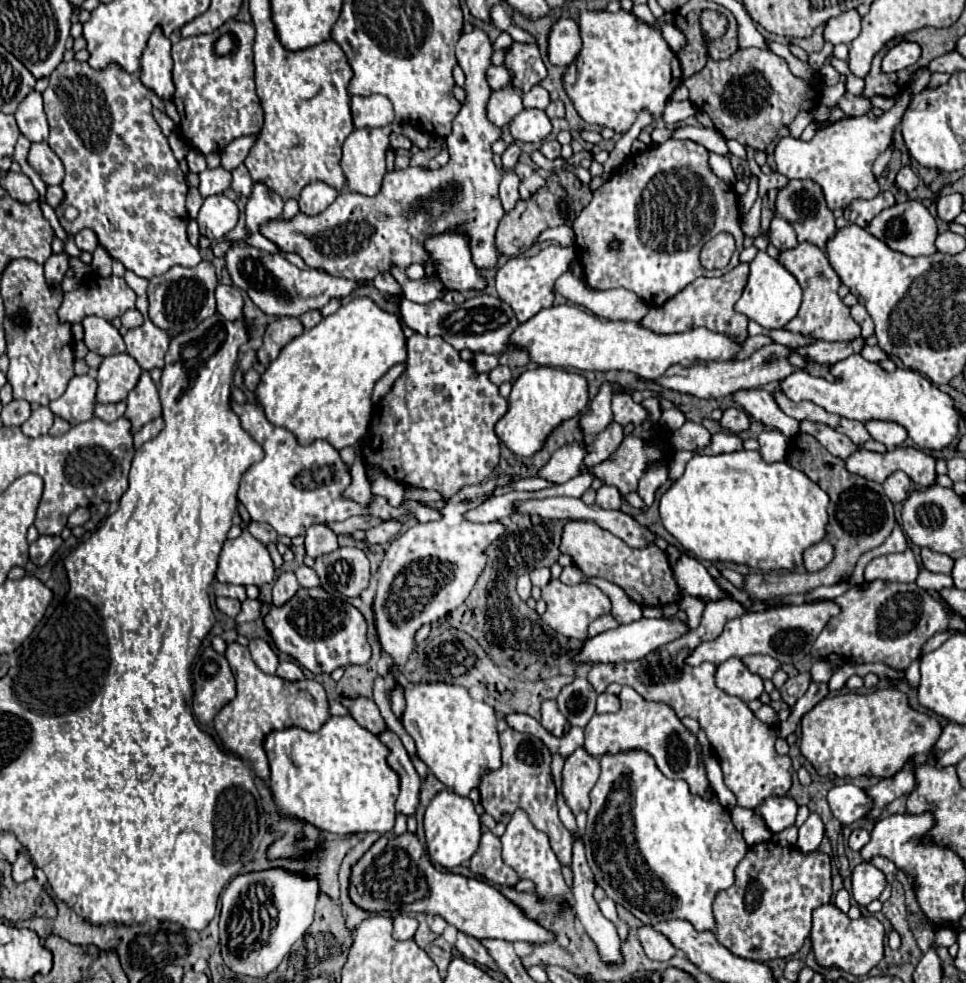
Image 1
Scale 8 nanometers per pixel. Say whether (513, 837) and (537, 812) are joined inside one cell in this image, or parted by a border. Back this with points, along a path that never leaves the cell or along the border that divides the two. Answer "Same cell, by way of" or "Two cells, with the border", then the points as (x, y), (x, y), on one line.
Two cells, with the border (506, 825), (510, 822), (512, 814), (518, 808), (525, 810), (528, 818), (530, 818), (530, 822), (548, 836), (550, 846), (562, 866)

